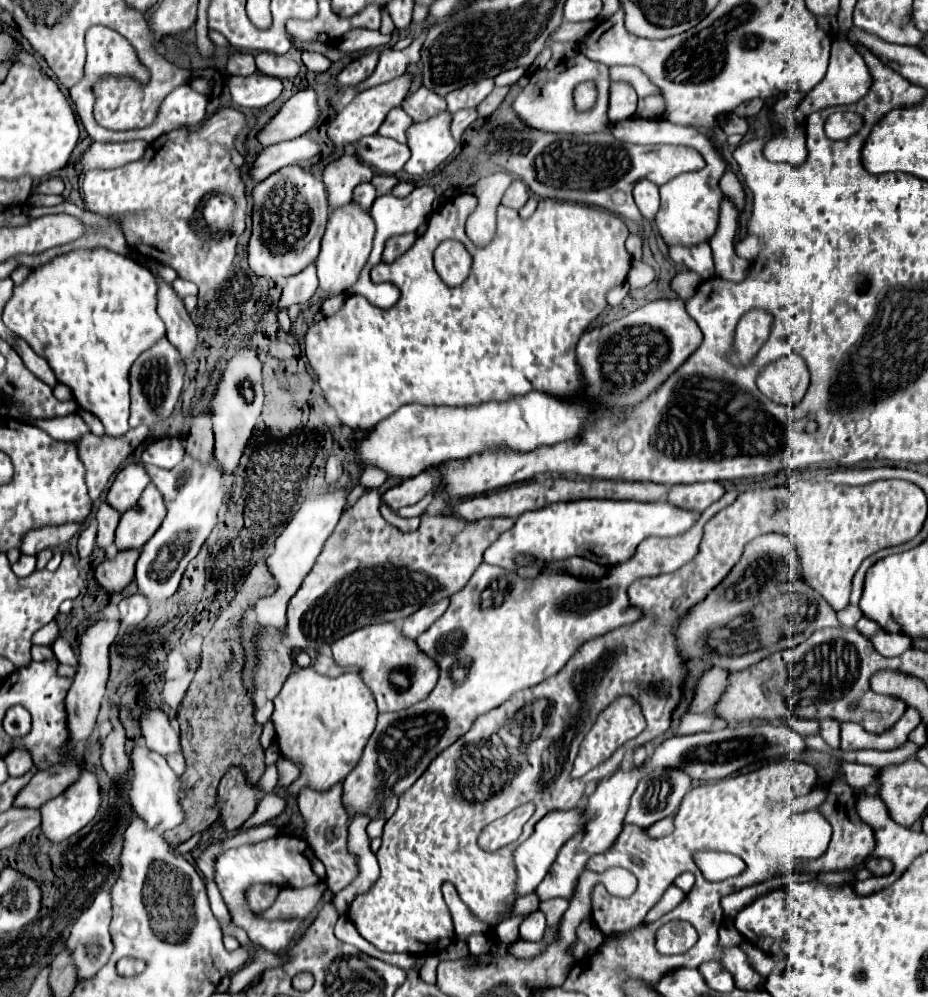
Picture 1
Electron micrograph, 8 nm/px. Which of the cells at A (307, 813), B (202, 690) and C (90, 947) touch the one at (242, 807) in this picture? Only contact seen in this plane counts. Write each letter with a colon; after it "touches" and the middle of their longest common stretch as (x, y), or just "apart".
A: apart
B: touches (222, 777)
C: apart

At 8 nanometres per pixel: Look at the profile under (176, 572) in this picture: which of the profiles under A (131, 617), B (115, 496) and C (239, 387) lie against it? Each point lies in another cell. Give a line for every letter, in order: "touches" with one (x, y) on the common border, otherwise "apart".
A: touches (144, 595)
B: touches (146, 472)
C: touches (216, 461)

